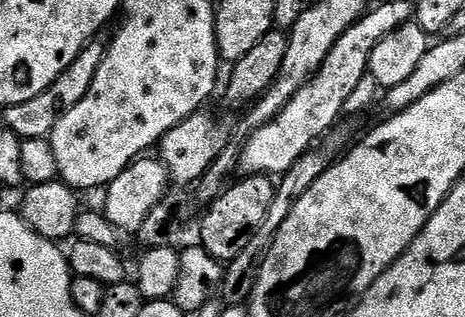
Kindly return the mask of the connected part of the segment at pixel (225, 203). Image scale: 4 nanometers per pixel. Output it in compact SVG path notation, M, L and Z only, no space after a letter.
M248 176L231 183L210 207L205 209L206 217L202 220L201 247L208 250L218 260L228 262L248 246L248 238L264 222L268 214L268 206L272 206L275 181L269 176Z

